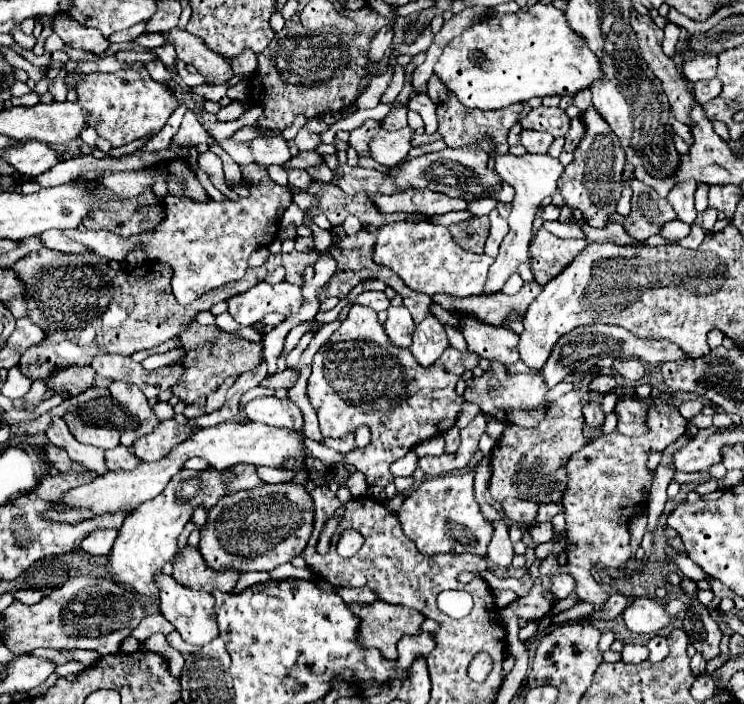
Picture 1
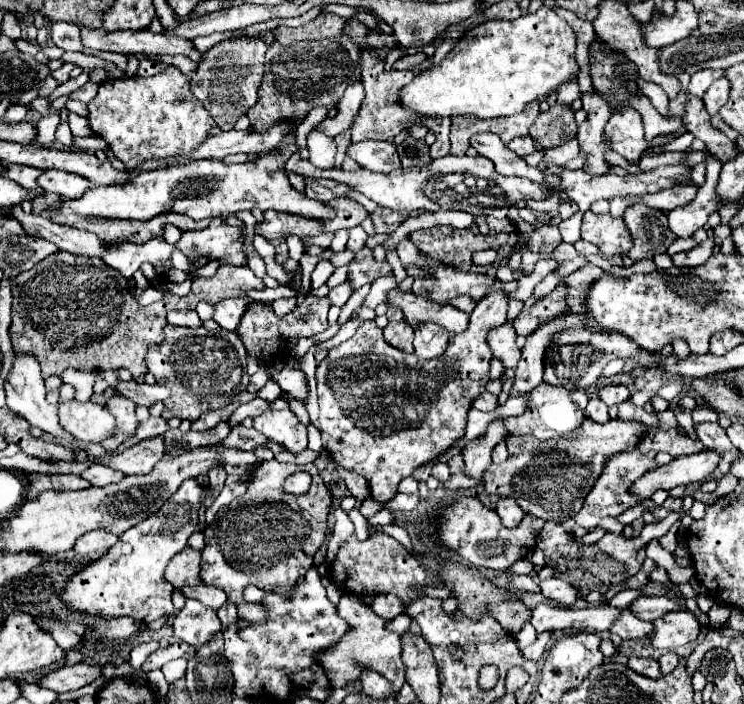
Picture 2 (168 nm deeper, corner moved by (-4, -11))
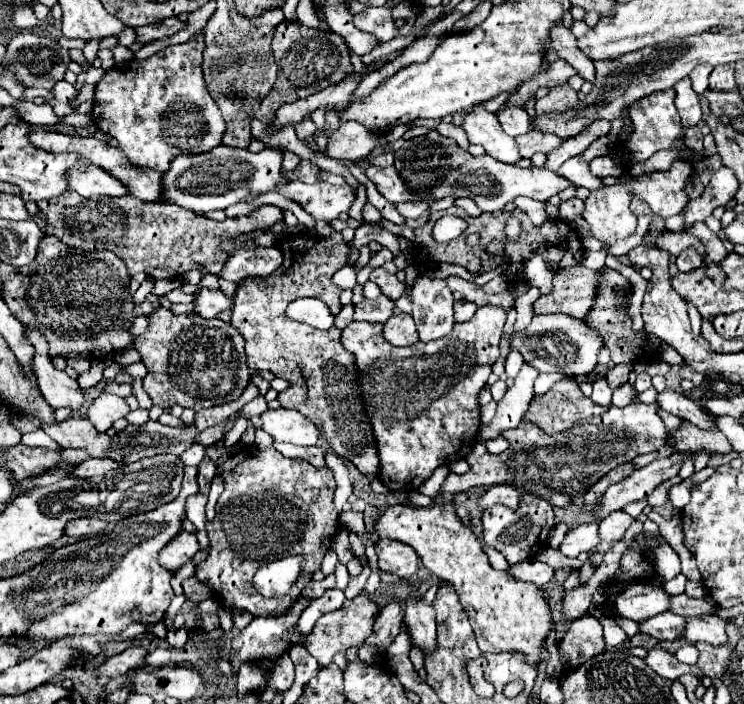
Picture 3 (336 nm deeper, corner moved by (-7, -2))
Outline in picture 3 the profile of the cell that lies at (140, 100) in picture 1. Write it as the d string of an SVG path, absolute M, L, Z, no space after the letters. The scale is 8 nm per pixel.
M192 38L146 60L116 64L98 82L92 120L104 134L118 140L130 164L166 172L174 156L208 152L222 144L226 124L204 84L202 52L204 38Z

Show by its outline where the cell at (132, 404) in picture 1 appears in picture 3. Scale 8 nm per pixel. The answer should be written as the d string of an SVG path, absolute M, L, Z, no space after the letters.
M102 392L88 408L86 412L86 418L92 420L94 428L100 432L100 434L106 434L106 430L112 426L112 422L120 420L120 418L126 418L126 414L130 412L130 406L126 404L124 398L116 396L116 394L108 394L108 392Z

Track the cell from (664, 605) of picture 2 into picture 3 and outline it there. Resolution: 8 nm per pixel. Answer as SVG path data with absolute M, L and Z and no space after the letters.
M688 594L670 596L670 610L680 616L702 616L714 610L714 604L708 604L702 598L690 598Z

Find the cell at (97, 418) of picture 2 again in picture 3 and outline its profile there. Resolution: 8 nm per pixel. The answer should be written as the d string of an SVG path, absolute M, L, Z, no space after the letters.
M26 328L26 334L30 342L36 346L36 354L32 358L32 370L36 374L40 392L44 400L56 410L56 408L70 408L74 416L84 416L86 412L86 398L82 388L74 378L70 378L66 372L60 372L52 366L52 360L48 356L48 344L44 336L34 330Z

